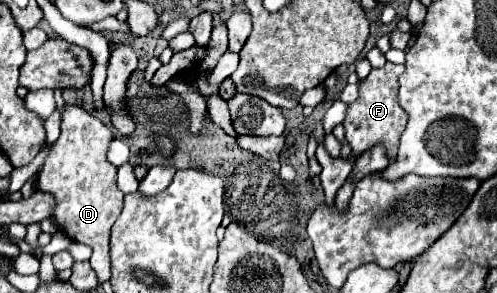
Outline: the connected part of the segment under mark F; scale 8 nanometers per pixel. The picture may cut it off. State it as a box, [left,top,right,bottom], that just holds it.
[343,62,408,164]

